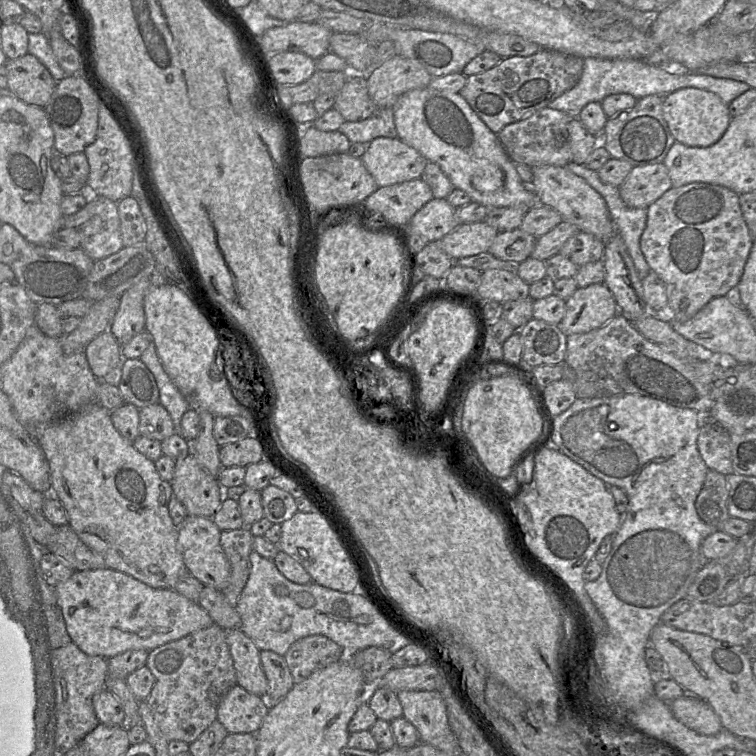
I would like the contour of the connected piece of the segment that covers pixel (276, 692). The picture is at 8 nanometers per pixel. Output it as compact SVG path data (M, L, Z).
M271 650L260 651L260 660L268 682L265 698L269 703L276 702L295 685L292 674L284 657Z

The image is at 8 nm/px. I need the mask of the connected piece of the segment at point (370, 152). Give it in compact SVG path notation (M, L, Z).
M397 138L373 139L361 160L378 187L420 178L428 160Z

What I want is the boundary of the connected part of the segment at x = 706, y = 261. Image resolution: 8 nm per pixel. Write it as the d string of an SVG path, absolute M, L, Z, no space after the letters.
M693 182L671 188L647 208L647 223L640 238L646 262L666 284L668 309L673 321L690 320L710 300L731 296L747 261L753 239L743 218L739 194L720 185Z

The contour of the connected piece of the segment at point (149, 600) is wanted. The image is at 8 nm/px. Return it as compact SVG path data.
M110 568L74 571L55 591L72 642L90 656L109 659L128 650L151 651L214 624L197 602L175 590L152 588Z

